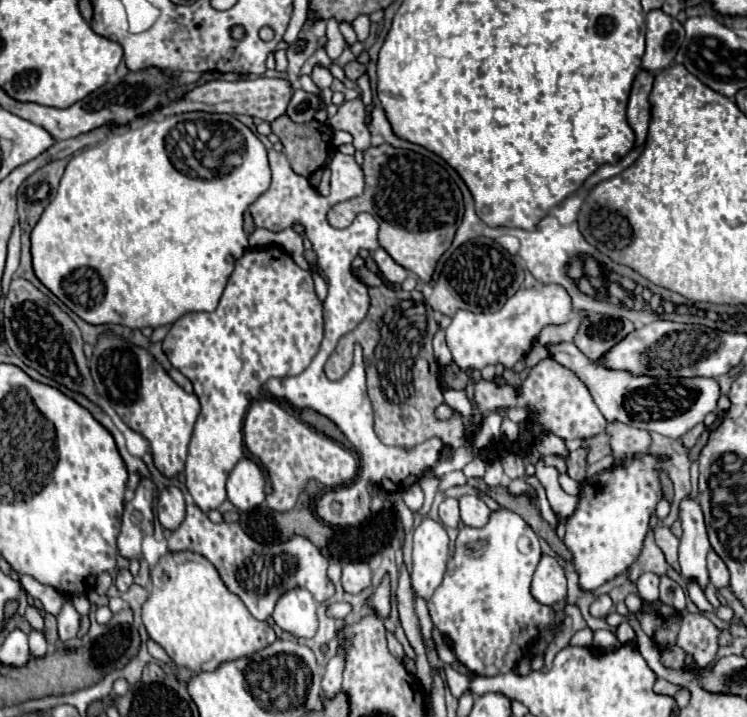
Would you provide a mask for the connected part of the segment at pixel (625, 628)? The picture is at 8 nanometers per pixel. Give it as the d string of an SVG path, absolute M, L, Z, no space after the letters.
M621 622L621 624L617 626L617 630L615 630L615 636L617 636L617 640L619 640L621 644L635 642L635 632L633 632L633 628L631 628L627 622Z

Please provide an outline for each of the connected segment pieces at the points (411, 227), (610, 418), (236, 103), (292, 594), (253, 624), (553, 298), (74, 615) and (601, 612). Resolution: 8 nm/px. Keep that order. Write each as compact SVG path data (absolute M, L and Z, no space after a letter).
M381 144L365 152L363 172L363 194L335 204L327 214L329 224L347 228L361 210L369 212L379 222L379 244L387 254L421 282L429 282L437 260L451 246L463 218L463 196L447 172L447 162L429 150L419 154Z
M571 342L547 344L545 346L559 364L573 370L591 390L601 414L607 422L623 422L641 430L659 432L669 438L679 438L689 432L695 424L717 408L719 384L713 378L649 378L631 376L627 372L615 372L595 366L583 352Z
M259 76L255 80L239 80L239 82L225 82L225 80L213 80L207 82L203 86L193 88L191 92L187 92L187 96L181 102L173 102L161 110L157 110L153 114L153 118L161 118L161 116L169 116L169 114L177 114L177 112L195 112L195 110L203 110L203 112L211 112L211 114L247 114L247 116L255 116L261 118L265 122L273 122L275 118L283 116L287 112L287 106L291 102L291 94L293 94L293 84L287 78L265 78Z
M303 588L289 590L279 598L273 620L295 638L313 638L317 632L317 602Z
M167 552L165 556L161 556L157 566L151 570L151 582L153 592L143 604L143 624L149 638L157 642L177 666L185 666L193 672L215 670L219 662L245 658L247 654L255 654L277 640L273 628L267 622L255 620L245 604L223 586L213 564L195 552Z
M535 286L531 290L521 288L515 296L511 296L499 312L489 314L473 314L467 310L459 310L453 316L453 322L445 330L447 346L451 350L453 360L465 370L481 370L487 364L505 364L513 368L525 352L531 348L533 338L547 324L567 322L571 314L571 298L561 286Z
M71 600L63 602L63 608L57 616L57 628L59 628L59 640L67 642L71 638L77 636L81 626L81 614L75 610L75 606L71 604Z
M601 594L597 600L593 600L593 604L591 604L591 614L593 614L595 618L605 618L605 616L609 614L611 606L613 606L611 596L609 596L609 594Z

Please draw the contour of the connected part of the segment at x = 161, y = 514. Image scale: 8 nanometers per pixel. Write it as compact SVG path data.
M167 486L161 490L157 500L157 518L163 528L177 530L185 518L185 500L177 486Z

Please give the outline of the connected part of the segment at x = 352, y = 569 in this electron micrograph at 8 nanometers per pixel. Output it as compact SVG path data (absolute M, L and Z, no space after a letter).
M347 561L343 563L341 584L343 584L345 592L359 594L361 590L371 586L371 580L373 580L373 572L367 562Z

